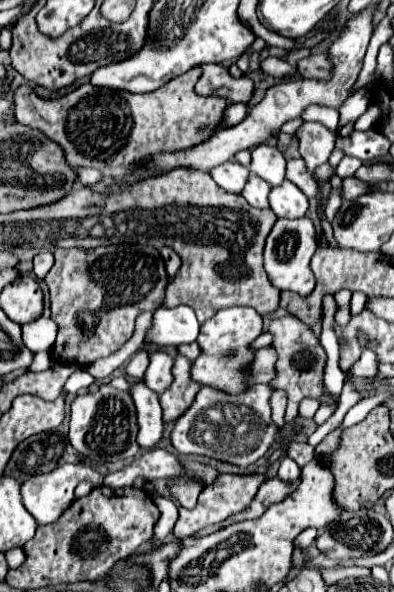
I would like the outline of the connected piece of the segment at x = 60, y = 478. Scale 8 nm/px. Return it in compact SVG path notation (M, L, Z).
M68 463L68 465L60 465L56 467L54 471L46 473L46 475L34 475L30 477L24 485L22 485L22 499L24 499L24 507L30 511L30 515L38 521L38 525L48 525L48 523L54 523L62 513L64 509L74 501L74 489L80 481L92 481L96 487L102 485L102 475L98 471L94 471L92 467L84 467L84 465L74 465L74 463Z

